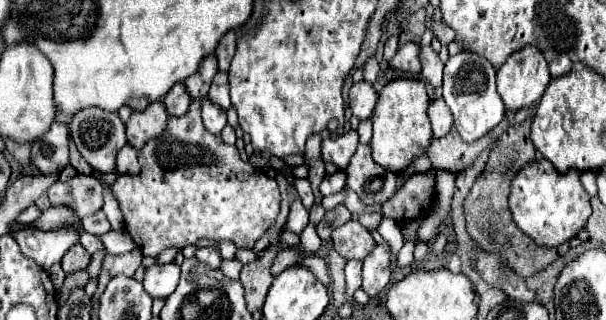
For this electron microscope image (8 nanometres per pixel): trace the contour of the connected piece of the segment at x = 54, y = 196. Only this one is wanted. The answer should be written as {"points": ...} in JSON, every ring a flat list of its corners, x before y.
{"points":[[76,175,70,181,58,181,48,189,48,199,52,205,70,207,78,221,82,221,102,207,102,185,98,185,94,175]]}

